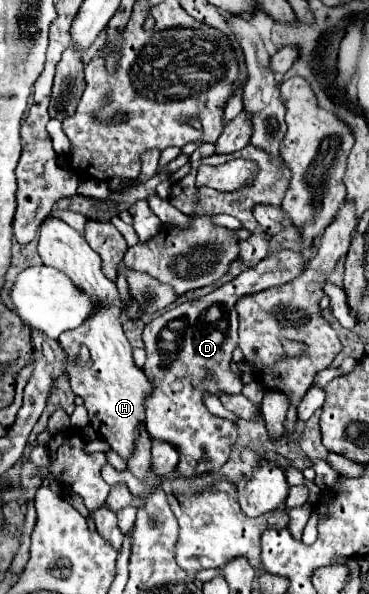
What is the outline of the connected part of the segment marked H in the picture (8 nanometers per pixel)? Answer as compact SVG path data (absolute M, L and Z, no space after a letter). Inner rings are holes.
M49 216L43 220L37 250L45 266L53 266L65 272L79 288L91 294L97 302L97 310L93 312L93 316L83 326L63 332L59 336L59 342L71 358L77 354L79 346L89 348L91 366L87 368L73 364L67 370L71 378L71 390L79 398L83 398L83 406L89 412L89 424L107 440L107 444L123 460L129 460L129 454L133 456L135 452L137 428L145 422L145 398L151 394L151 384L145 372L135 366L131 354L133 348L119 324L123 306L121 300L117 300L117 286L111 280L107 280L101 272L101 258L95 250L91 250L83 232L77 232L59 218Z

